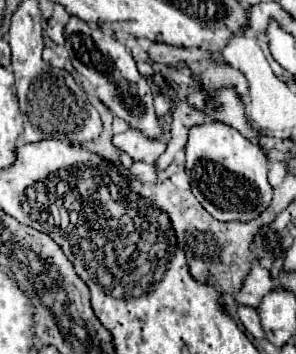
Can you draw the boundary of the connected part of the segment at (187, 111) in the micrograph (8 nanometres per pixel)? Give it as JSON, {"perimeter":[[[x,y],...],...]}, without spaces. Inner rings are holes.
{"perimeter":[[[178,96],[176,104],[174,104],[174,108],[172,108],[172,126],[170,126],[172,138],[170,138],[170,142],[168,142],[168,148],[166,148],[164,156],[162,156],[162,160],[164,160],[164,158],[170,158],[170,160],[172,160],[174,154],[176,154],[180,148],[184,148],[184,144],[186,144],[186,140],[188,140],[188,130],[190,130],[190,126],[202,124],[202,122],[206,122],[206,112],[196,110],[194,106],[190,106],[188,100],[186,100],[186,96]]]}

